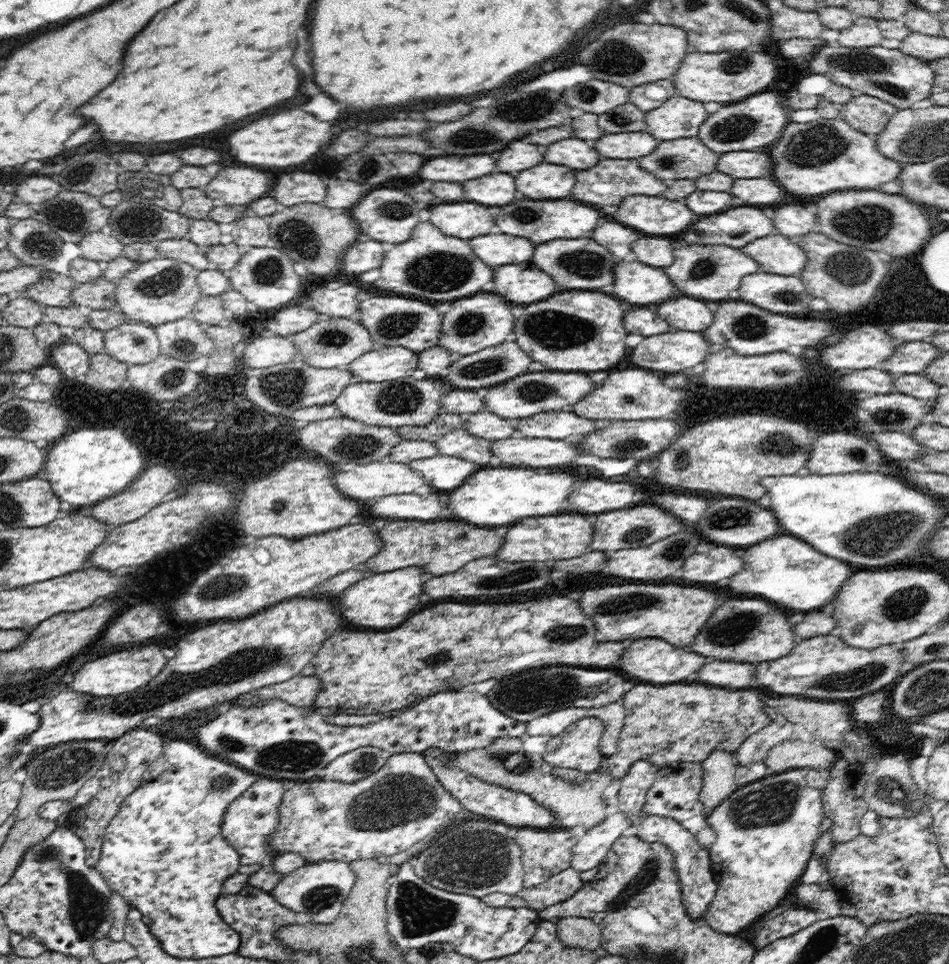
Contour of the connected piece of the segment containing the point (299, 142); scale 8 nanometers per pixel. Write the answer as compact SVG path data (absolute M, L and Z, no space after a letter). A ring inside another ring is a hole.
M284 110L242 126L240 130L232 132L228 142L230 154L244 164L290 168L314 160L332 142L332 138L334 136L328 122L320 122L312 114L306 114L302 110Z

